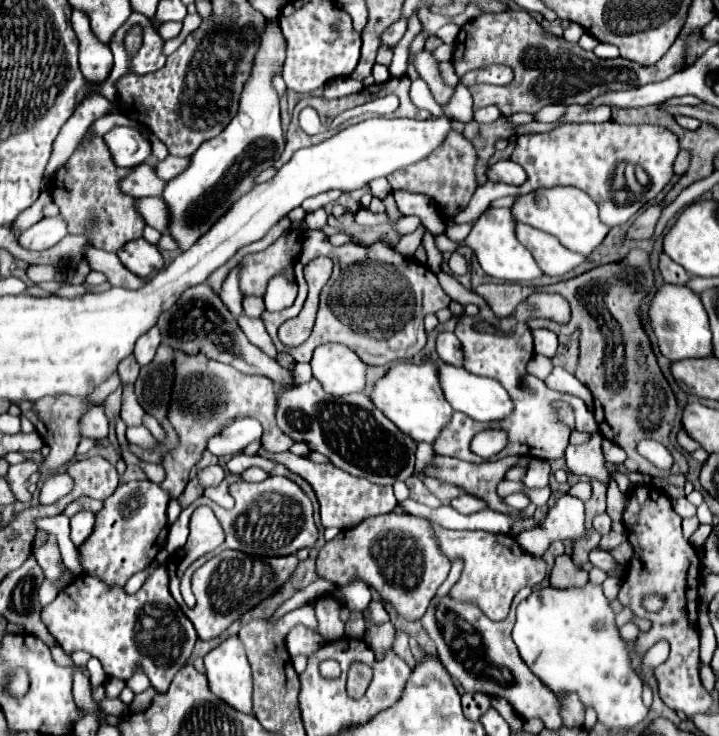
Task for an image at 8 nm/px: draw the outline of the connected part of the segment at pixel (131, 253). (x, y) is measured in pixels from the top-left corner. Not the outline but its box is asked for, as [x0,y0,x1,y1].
[118,238,164,278]

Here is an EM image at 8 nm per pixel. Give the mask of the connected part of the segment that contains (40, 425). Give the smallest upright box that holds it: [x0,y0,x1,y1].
[20,396,90,472]

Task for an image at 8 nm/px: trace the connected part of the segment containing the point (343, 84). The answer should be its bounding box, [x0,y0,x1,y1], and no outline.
[322,78,364,100]

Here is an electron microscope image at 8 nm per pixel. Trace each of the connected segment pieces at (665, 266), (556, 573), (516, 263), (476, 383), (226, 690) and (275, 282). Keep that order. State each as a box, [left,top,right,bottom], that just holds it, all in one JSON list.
[[660,254,690,284],[550,554,588,588],[466,208,544,282],[438,362,514,422],[204,636,252,714],[264,276,298,312]]

